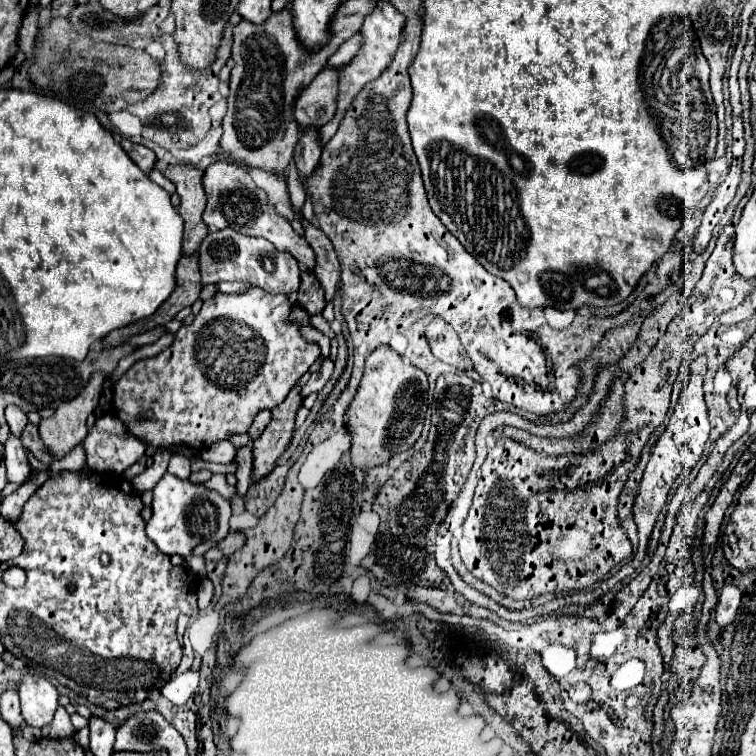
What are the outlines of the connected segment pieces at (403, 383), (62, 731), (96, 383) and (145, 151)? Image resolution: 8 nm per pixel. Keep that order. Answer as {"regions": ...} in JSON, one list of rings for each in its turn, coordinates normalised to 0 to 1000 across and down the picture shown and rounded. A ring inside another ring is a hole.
{"regions":[[[[503,456],[484,475],[481,499],[474,520],[458,544],[458,562],[466,573],[466,612],[471,618],[495,618],[511,612],[521,597],[542,594],[556,578],[566,536],[563,493],[532,478],[513,456]]],[[[79,933],[77,938],[74,938],[74,946],[71,946],[71,951],[69,951],[69,956],[63,959],[63,962],[58,962],[58,972],[63,972],[63,975],[98,975],[98,970],[101,970],[101,964],[95,962],[95,956],[93,956],[93,946],[87,943],[87,938]]],[[[135,491],[122,493],[116,509],[98,528],[79,533],[79,538],[69,552],[53,557],[50,562],[53,578],[74,607],[95,597],[101,586],[111,583],[116,573],[114,554],[130,536],[138,501],[140,501],[140,493]]],[[[159,184],[159,192],[161,192],[161,197],[172,205],[172,210],[175,210],[190,229],[196,229],[196,226],[204,221],[206,205],[204,205],[201,197],[190,194],[190,192],[177,192],[177,189],[169,187],[169,184]]]]}

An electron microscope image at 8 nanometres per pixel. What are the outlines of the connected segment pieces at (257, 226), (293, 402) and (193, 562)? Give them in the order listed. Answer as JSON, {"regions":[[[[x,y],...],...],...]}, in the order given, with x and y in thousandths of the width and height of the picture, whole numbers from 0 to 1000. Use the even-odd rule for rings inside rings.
{"regions":[[[[286,213],[270,226],[267,242],[270,242],[272,261],[275,261],[275,271],[272,271],[272,279],[270,279],[267,290],[278,303],[307,300],[307,303],[317,306],[320,311],[349,313],[368,332],[381,332],[384,337],[389,337],[394,343],[397,351],[405,351],[407,356],[413,356],[413,348],[418,345],[418,337],[415,337],[413,327],[405,321],[402,313],[389,308],[389,303],[384,300],[384,295],[376,287],[370,287],[362,279],[362,274],[354,269],[354,261],[352,261],[349,250],[339,247],[339,242],[333,239],[328,226],[315,224],[310,218],[302,218],[302,216]]],[[[386,512],[381,525],[360,541],[360,557],[344,575],[344,581],[336,583],[333,599],[336,599],[336,636],[354,628],[360,618],[365,615],[368,604],[376,599],[378,589],[386,581],[389,570],[389,549],[399,536],[397,512]]],[[[217,626],[214,634],[201,647],[201,684],[193,692],[196,713],[220,734],[241,734],[243,742],[265,761],[272,763],[270,739],[257,737],[254,726],[270,716],[291,716],[302,708],[302,687],[304,687],[304,665],[288,652],[270,642],[257,642],[249,634],[238,634],[233,628]]]]}

